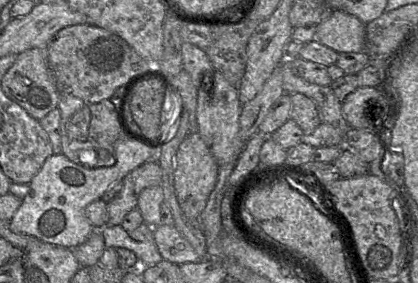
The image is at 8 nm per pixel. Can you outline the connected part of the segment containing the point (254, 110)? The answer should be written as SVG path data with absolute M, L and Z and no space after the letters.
M281 63L274 69L259 93L242 106L239 118L240 138L248 142L259 132L259 126L277 99L284 94Z

